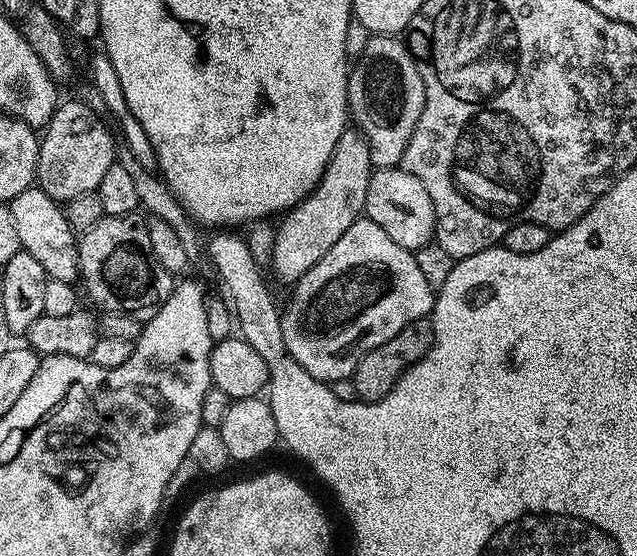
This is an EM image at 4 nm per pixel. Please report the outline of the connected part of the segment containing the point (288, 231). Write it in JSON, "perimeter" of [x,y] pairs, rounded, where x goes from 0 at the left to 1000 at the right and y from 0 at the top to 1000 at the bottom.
{"perimeter":[[[543,230],[520,273],[520,288],[501,324],[501,331],[476,362],[446,387],[443,403],[429,428],[429,493],[441,507],[463,511],[484,486],[526,441],[526,432],[551,410],[562,388],[571,387],[576,360],[576,331],[587,309],[576,252],[559,230]]]}

